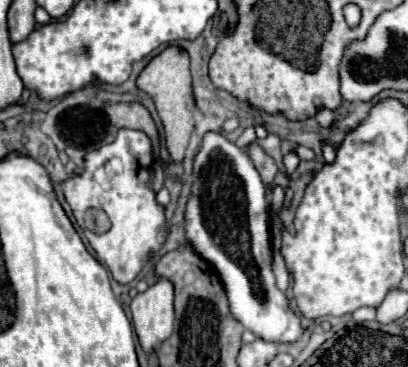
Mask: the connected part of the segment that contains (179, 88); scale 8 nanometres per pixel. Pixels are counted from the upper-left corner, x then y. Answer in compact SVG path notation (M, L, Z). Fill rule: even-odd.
M168 46L166 50L162 50L138 76L138 88L154 98L160 120L166 130L166 148L170 152L170 158L174 162L182 162L190 136L194 132L194 92L188 52L180 50L178 46Z

